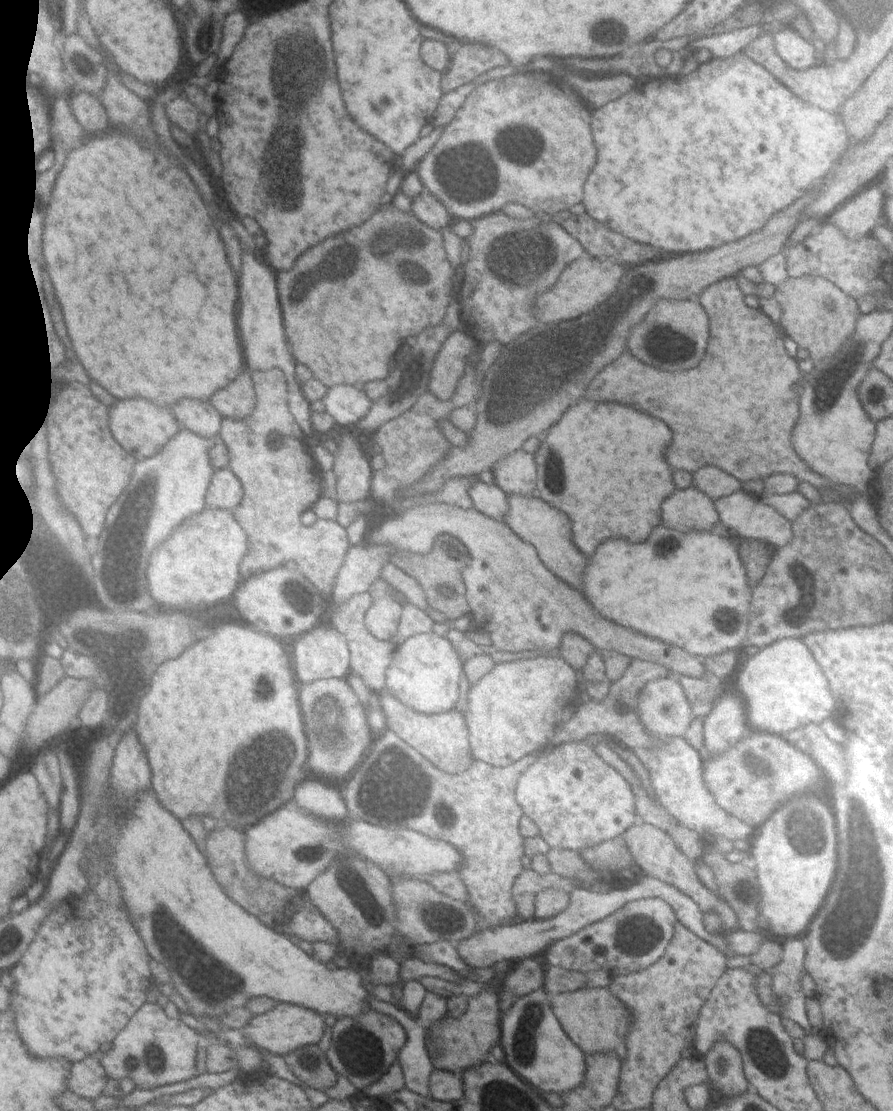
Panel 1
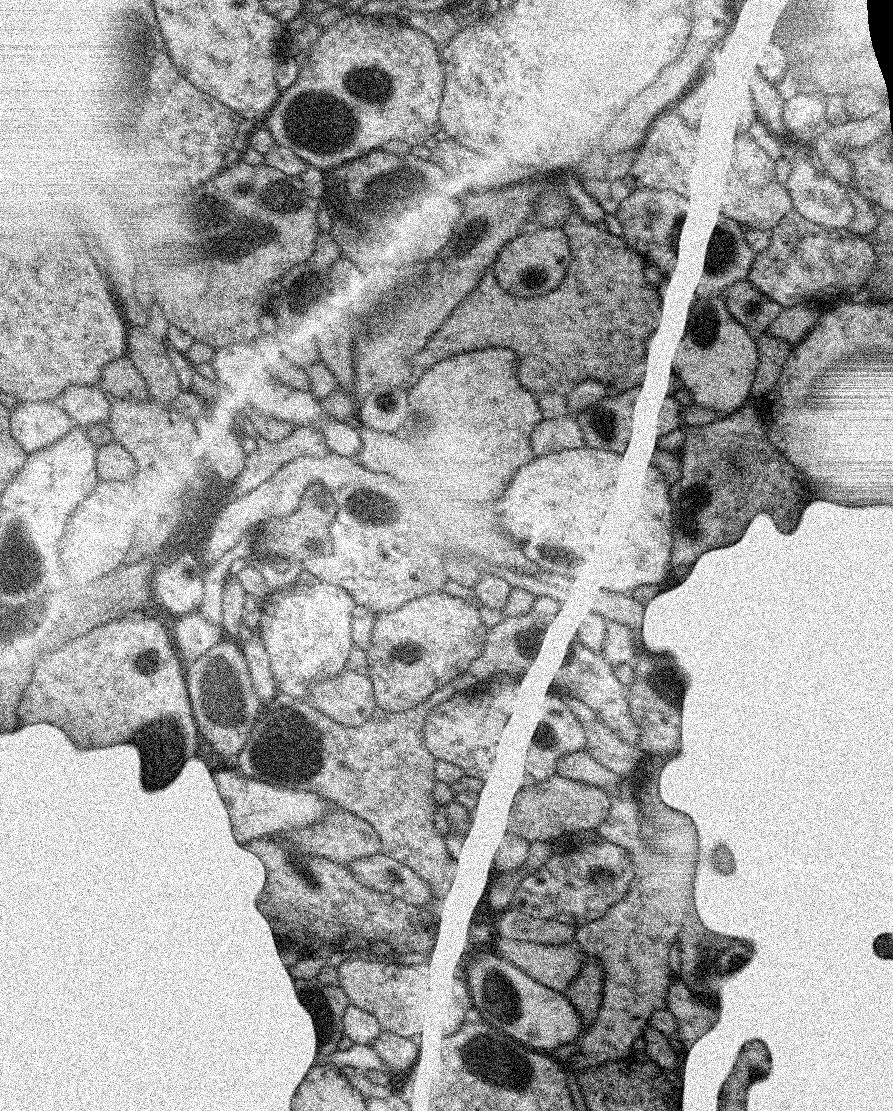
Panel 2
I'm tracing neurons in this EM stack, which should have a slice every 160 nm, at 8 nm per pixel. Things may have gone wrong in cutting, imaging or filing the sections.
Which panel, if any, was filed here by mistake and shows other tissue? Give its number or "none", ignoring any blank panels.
none

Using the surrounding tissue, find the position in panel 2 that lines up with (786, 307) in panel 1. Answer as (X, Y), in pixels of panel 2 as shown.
(639, 222)

